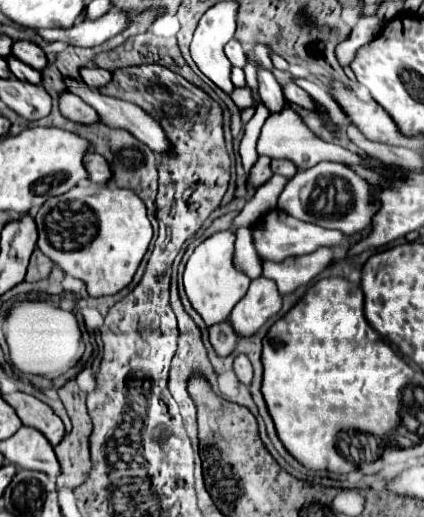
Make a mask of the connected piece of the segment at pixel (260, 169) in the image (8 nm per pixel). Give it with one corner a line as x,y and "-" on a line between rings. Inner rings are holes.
259,156
257,164
253,166
251,170
251,178
249,178
249,184
253,184
255,188
259,188
261,184
265,184
269,178
273,176
273,170
269,166
269,160
265,156

